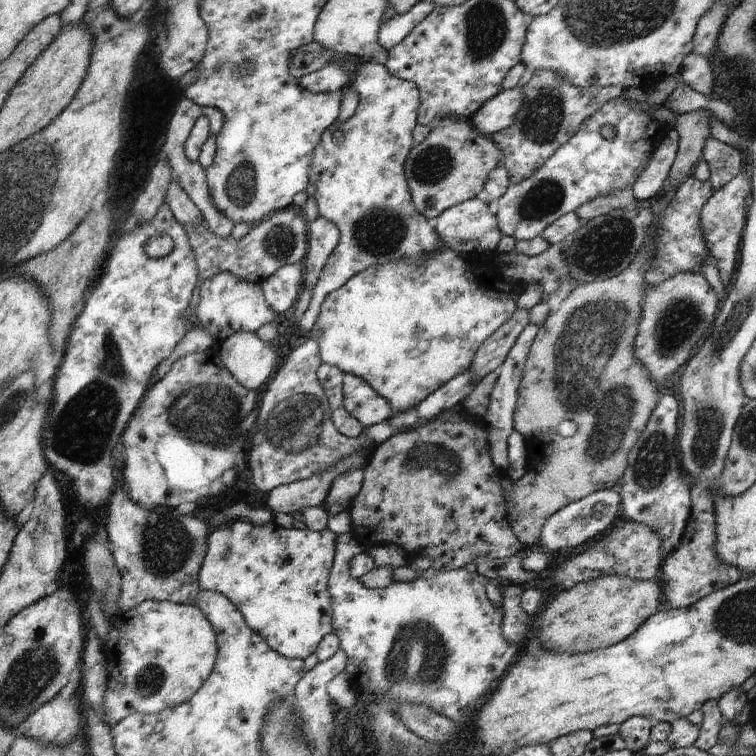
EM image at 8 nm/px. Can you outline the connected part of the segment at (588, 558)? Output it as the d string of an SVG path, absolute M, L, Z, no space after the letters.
M625 520L624 524L615 526L610 534L594 542L588 550L584 550L575 558L562 562L554 572L551 572L551 579L556 584L562 584L566 580L578 584L604 578L604 576L624 576L624 578L630 577L632 580L648 582L658 579L663 564L662 558L664 554L660 548L658 534L650 526L644 526L634 520Z

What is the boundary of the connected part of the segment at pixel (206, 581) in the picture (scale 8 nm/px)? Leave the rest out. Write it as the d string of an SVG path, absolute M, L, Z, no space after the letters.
M238 518L220 528L211 528L198 573L198 584L201 591L214 591L228 598L240 611L250 630L260 634L260 638L272 650L284 658L304 660L314 654L322 638L333 630L328 578L336 550L334 544L336 534L328 528L321 531L313 531L308 527L286 529L275 520L256 526L245 518Z

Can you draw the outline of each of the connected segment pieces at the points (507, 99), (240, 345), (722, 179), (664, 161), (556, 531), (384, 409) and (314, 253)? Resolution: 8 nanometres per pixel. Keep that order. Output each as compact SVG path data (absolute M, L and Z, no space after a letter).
M522 85L500 91L496 96L487 100L470 120L480 134L490 137L512 126L516 114L524 104L524 90Z
M236 332L220 346L221 361L228 372L246 388L256 391L275 374L276 349L258 338L257 333Z
M712 136L708 137L704 145L703 159L709 166L710 178L707 181L714 191L726 186L740 174L741 152Z
M673 127L666 134L658 150L651 156L646 170L639 174L633 184L633 198L638 202L653 203L662 190L663 180L675 161L679 149L679 132Z
M615 488L596 491L582 500L571 502L562 510L553 513L552 518L548 518L540 533L540 545L545 549L544 551L552 554L564 548L576 548L592 540L594 536L601 535L604 530L608 530L614 519L621 515L620 504L622 504L622 498Z
M344 373L344 408L365 427L389 420L394 410L386 398L382 398L363 378Z
M307 197L302 211L308 222L308 242L303 269L303 282L306 289L312 290L328 258L334 252L340 238L340 231L319 215L314 197Z

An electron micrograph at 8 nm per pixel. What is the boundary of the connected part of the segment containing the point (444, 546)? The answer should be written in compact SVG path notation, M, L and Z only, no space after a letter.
M468 416L467 422L462 422L462 420L456 420L456 422L445 421L442 418L431 419L429 423L419 426L414 432L393 434L388 440L373 448L372 457L364 467L364 480L360 491L353 498L348 509L351 519L354 520L354 524L358 528L364 528L366 535L370 534L372 544L380 544L380 540L384 536L384 544L398 545L413 558L430 558L433 571L441 569L458 570L470 563L476 566L476 558L492 558L492 560L496 560L496 558L510 558L516 554L521 554L524 549L518 537L514 534L505 511L504 492L500 488L502 471L494 466L489 450L488 438L485 436L480 420L471 420Z

